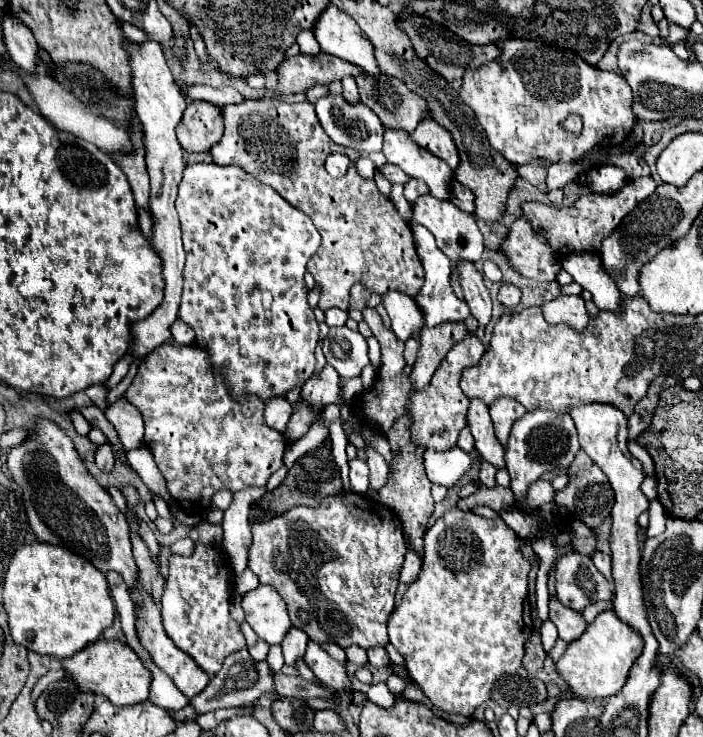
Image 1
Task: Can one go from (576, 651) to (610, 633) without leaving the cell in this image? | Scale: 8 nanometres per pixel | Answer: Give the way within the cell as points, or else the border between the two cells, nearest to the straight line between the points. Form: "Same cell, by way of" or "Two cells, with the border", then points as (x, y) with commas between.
Same cell, by way of (599, 653)

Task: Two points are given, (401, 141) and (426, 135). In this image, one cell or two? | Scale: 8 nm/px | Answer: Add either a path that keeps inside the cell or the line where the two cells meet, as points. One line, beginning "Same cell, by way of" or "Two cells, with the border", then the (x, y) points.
Two cells, with the border (411, 133), (414, 143), (426, 148), (432, 155), (447, 162), (454, 171)

